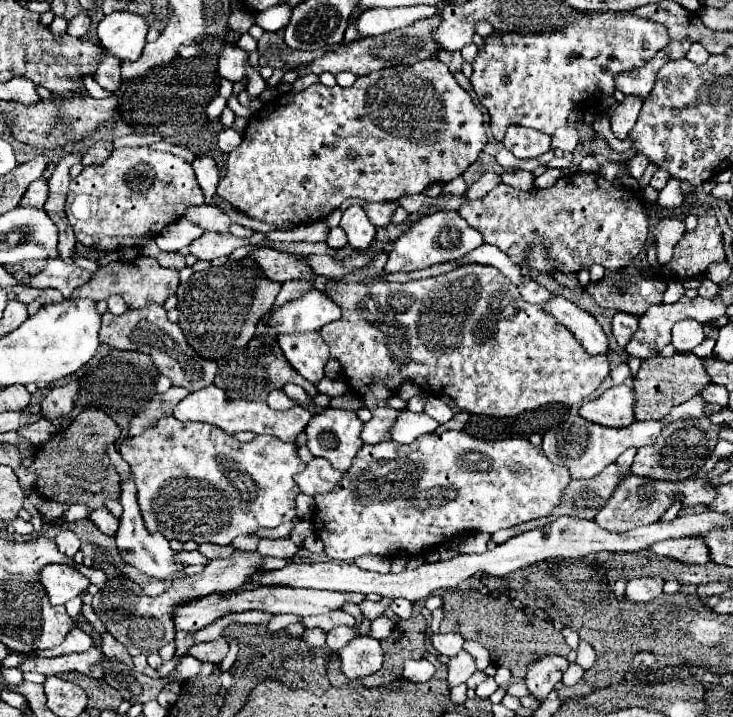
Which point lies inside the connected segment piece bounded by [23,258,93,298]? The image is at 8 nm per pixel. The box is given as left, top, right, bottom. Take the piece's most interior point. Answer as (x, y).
(55, 274)

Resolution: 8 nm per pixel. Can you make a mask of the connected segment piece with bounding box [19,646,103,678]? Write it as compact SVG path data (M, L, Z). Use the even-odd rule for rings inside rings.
M91 646L87 652L81 654L63 654L55 658L37 658L25 660L19 670L21 672L41 672L45 676L57 676L63 672L81 672L91 678L103 678L103 652L101 648Z

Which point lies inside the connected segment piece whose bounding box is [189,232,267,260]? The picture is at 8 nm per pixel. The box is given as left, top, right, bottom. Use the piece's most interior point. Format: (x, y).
(211, 245)

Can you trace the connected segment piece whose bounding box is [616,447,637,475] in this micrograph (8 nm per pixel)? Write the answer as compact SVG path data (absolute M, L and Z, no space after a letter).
M629 448L623 454L621 454L618 459L616 460L619 466L619 474L624 475L628 469L630 469L635 454L637 452L636 448Z

